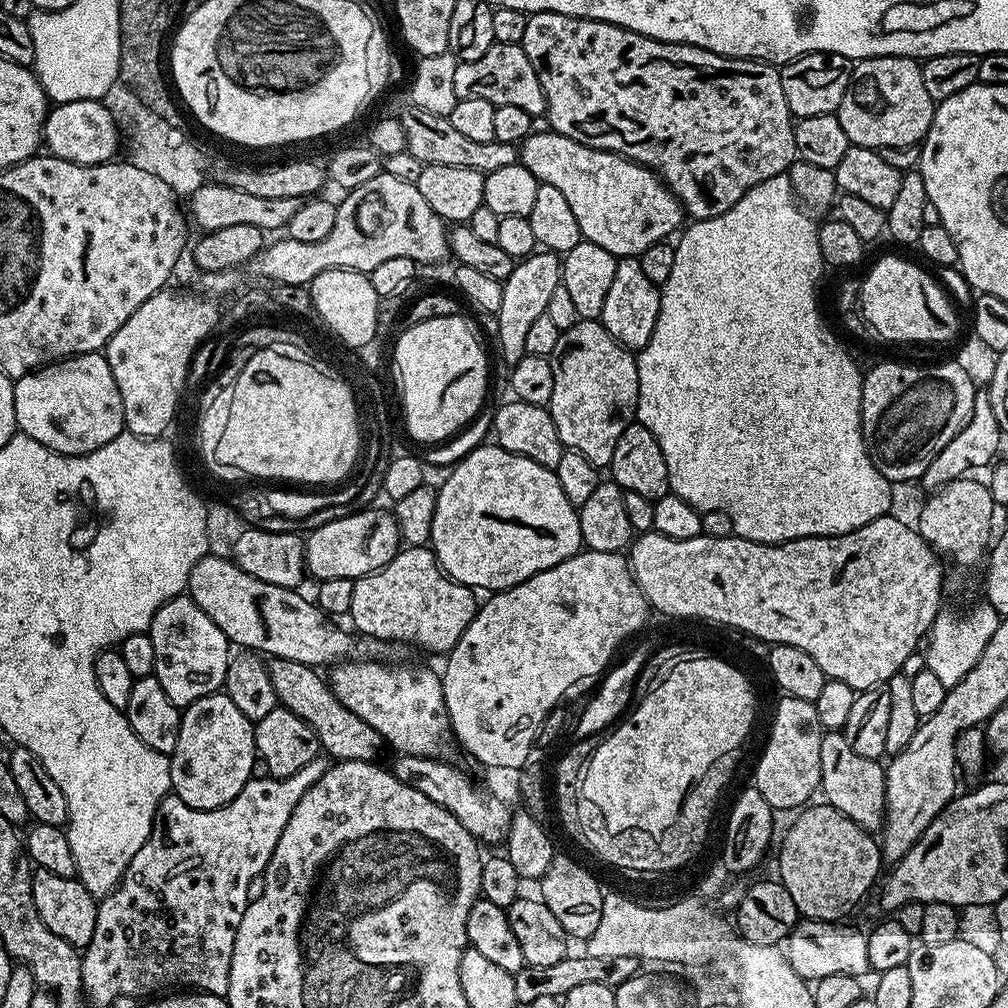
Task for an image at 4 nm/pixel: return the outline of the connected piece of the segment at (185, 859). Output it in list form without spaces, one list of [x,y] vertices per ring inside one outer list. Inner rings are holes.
[[[317,758],[311,760],[298,774],[290,774],[286,778],[253,778],[242,786],[242,790],[235,796],[229,804],[224,804],[221,808],[191,808],[182,802],[174,794],[169,794],[162,798],[158,806],[156,816],[152,820],[152,829],[142,842],[142,850],[130,858],[130,866],[126,866],[124,877],[116,885],[116,889],[109,896],[103,897],[99,901],[96,910],[96,921],[94,922],[94,938],[90,938],[87,948],[83,949],[80,965],[82,966],[82,986],[84,995],[89,1001],[96,1004],[111,1006],[114,998],[119,996],[134,996],[137,998],[152,998],[157,994],[167,993],[169,990],[195,990],[198,992],[208,992],[212,996],[227,997],[228,987],[230,986],[230,962],[234,954],[234,938],[238,934],[238,926],[242,922],[242,914],[248,909],[249,902],[246,898],[247,886],[254,878],[263,876],[270,858],[274,854],[274,846],[278,846],[278,838],[282,838],[282,830],[286,830],[286,822],[290,822],[290,814],[294,806],[322,778],[324,771],[329,768],[330,764],[327,759]]]

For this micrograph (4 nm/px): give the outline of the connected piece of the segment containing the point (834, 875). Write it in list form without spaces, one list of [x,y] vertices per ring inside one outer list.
[[[819,803],[805,807],[789,826],[780,844],[778,879],[790,890],[790,898],[794,898],[803,919],[840,922],[871,890],[872,883],[874,888],[881,875],[882,853],[877,837],[869,829],[858,827],[833,804]]]

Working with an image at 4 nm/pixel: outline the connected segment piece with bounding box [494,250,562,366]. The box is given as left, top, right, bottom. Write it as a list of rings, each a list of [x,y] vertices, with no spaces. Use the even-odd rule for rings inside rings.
[[[537,250],[531,256],[513,263],[512,273],[502,281],[502,306],[495,313],[496,336],[500,339],[500,352],[504,355],[505,365],[517,364],[525,356],[526,333],[537,318],[542,318],[550,306],[554,290],[561,287],[560,269],[562,260],[557,253]]]

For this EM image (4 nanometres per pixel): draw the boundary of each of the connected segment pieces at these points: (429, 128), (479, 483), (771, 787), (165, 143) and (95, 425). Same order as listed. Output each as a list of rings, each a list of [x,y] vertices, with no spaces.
[[[408,106],[404,113],[399,113],[398,119],[402,130],[406,134],[407,155],[413,156],[415,160],[419,160],[423,165],[466,166],[470,170],[478,170],[487,174],[498,170],[502,166],[517,163],[517,145],[499,144],[497,140],[474,142],[470,138],[465,138],[459,130],[454,130],[454,126],[450,126],[446,116],[430,114],[421,108]]]
[[[485,442],[470,454],[466,454],[463,458],[456,461],[454,467],[449,472],[452,473],[445,478],[444,485],[439,485],[436,493],[436,510],[434,512],[434,526],[432,527],[430,547],[432,551],[436,553],[436,561],[440,563],[444,573],[447,574],[451,580],[457,580],[460,584],[464,584],[473,590],[485,588],[485,593],[488,594],[502,592],[506,588],[513,588],[522,582],[526,582],[534,574],[538,574],[542,570],[550,570],[554,566],[558,566],[558,562],[562,562],[566,558],[574,555],[575,552],[581,551],[580,513],[577,505],[572,504],[566,498],[566,494],[562,490],[562,486],[558,482],[558,478],[553,469],[547,468],[546,466],[538,466],[538,462],[534,462],[525,456],[508,452],[495,442]]]
[[[781,695],[779,699],[776,704],[776,717],[772,720],[772,733],[768,736],[768,745],[756,764],[754,786],[772,809],[800,810],[813,799],[812,795],[817,795],[820,786],[822,729],[813,701],[786,695]]]
[[[119,80],[114,86],[110,86],[102,102],[126,128],[130,128],[128,158],[131,164],[140,170],[149,171],[156,178],[161,178],[162,182],[170,186],[172,192],[182,198],[191,196],[206,182],[206,176],[202,174],[204,158],[201,150],[188,140],[183,129],[170,126],[164,118],[142,106],[141,100],[123,81]]]
[[[103,351],[83,352],[81,356],[69,356],[46,364],[15,381],[12,389],[17,429],[23,435],[34,438],[34,442],[42,442],[42,446],[64,456],[87,456],[125,431],[122,394],[118,394],[118,382],[114,382],[110,362]]]

